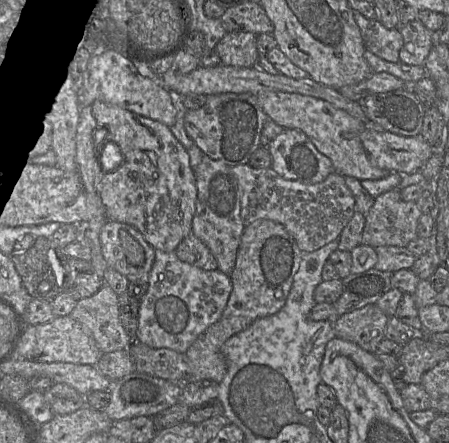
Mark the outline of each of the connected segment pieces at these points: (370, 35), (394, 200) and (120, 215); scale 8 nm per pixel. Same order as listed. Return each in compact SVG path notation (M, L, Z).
M354 10L353 17L361 31L366 50L385 61L400 62L399 51L403 38L398 28L388 29L378 19L367 18Z
M395 188L374 198L374 204L365 215L365 226L362 233L361 244L373 248L382 246L406 247L418 238L418 222L422 215L421 210L414 201L404 201L400 189Z
M102 100L91 104L91 112L98 126L94 139L100 152L104 141L113 142L121 152L120 164L114 170L105 172L100 183L100 197L107 220L129 224L138 229L155 250L175 252L182 240L192 233L192 220L196 211L196 177L187 149L175 138L171 129L161 122Z

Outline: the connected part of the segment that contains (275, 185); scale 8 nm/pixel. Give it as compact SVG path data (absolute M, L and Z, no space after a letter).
M243 164L232 167L232 170L242 188L241 218L245 226L260 219L278 222L285 227L304 254L314 252L328 243L338 240L356 211L355 198L345 183L345 177L336 172L331 173L321 183L309 185L284 179L271 167L253 168L249 164Z

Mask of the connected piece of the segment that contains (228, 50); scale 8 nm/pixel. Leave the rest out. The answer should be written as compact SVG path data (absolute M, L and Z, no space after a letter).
M227 32L218 42L215 51L226 66L256 67L259 57L256 35L251 32Z

